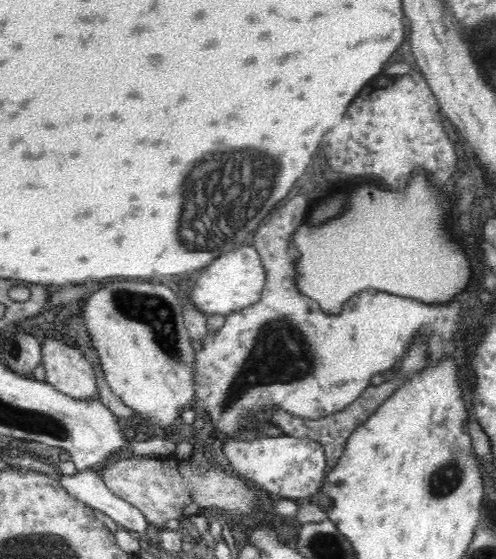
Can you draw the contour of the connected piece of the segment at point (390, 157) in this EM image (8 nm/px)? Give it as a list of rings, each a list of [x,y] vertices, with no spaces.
[[[417,69],[396,77],[378,75],[374,81],[370,81],[366,89],[362,89],[362,93],[350,105],[348,115],[342,119],[340,127],[346,133],[334,133],[332,129],[326,135],[326,141],[322,141],[320,149],[326,155],[332,171],[348,175],[350,173],[366,175],[367,180],[380,182],[392,191],[404,191],[408,181],[412,179],[412,173],[426,174],[431,186],[440,188],[458,171],[458,159],[460,159],[454,144],[450,142],[450,137],[443,128],[440,110],[440,104],[427,79]]]

